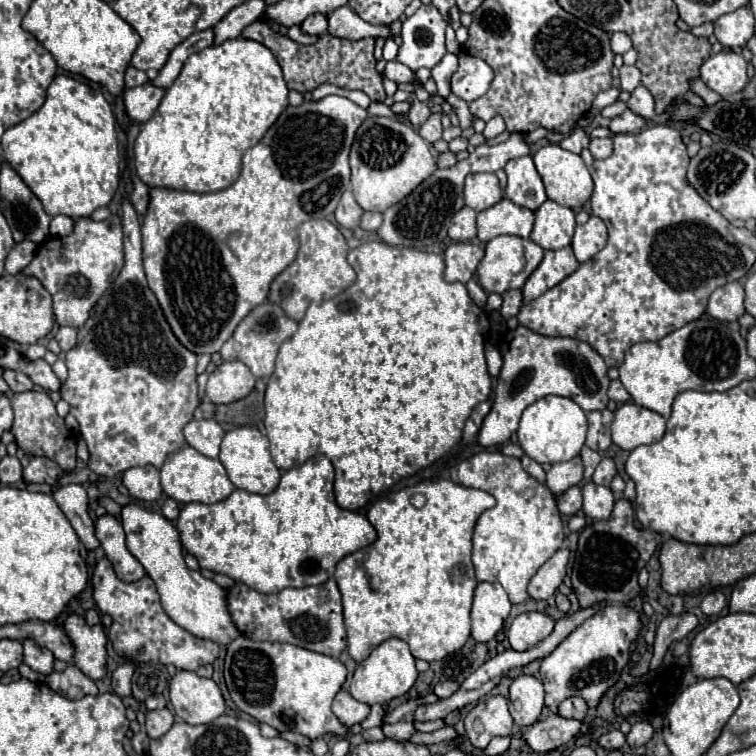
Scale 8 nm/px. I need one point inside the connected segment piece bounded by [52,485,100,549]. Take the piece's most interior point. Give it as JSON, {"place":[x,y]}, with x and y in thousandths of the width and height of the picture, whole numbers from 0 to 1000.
{"place":[95,660]}

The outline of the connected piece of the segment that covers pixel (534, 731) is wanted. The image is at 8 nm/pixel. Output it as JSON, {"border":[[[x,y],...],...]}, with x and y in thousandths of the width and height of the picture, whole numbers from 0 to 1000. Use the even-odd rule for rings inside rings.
{"border":[[[725,946],[720,954],[712,954],[693,972],[698,985],[709,996],[725,996],[749,985],[757,975],[767,970],[770,956],[762,951],[746,951],[741,946]]]}

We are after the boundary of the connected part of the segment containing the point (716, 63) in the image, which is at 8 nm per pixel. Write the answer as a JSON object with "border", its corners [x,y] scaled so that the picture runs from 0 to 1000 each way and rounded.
{"border":[[[955,67],[950,73],[939,73],[929,83],[926,102],[942,120],[960,128],[984,118],[984,112],[989,110],[987,91],[989,91],[989,83],[981,73],[971,67],[966,70]]]}

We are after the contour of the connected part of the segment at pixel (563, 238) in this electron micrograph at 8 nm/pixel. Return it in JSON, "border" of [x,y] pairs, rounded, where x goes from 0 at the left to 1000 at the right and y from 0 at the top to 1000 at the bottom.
{"border":[[[725,263],[709,279],[709,292],[706,292],[701,316],[712,321],[717,329],[735,332],[754,324],[759,300],[762,300],[762,292],[759,292],[757,276],[743,274]]]}

